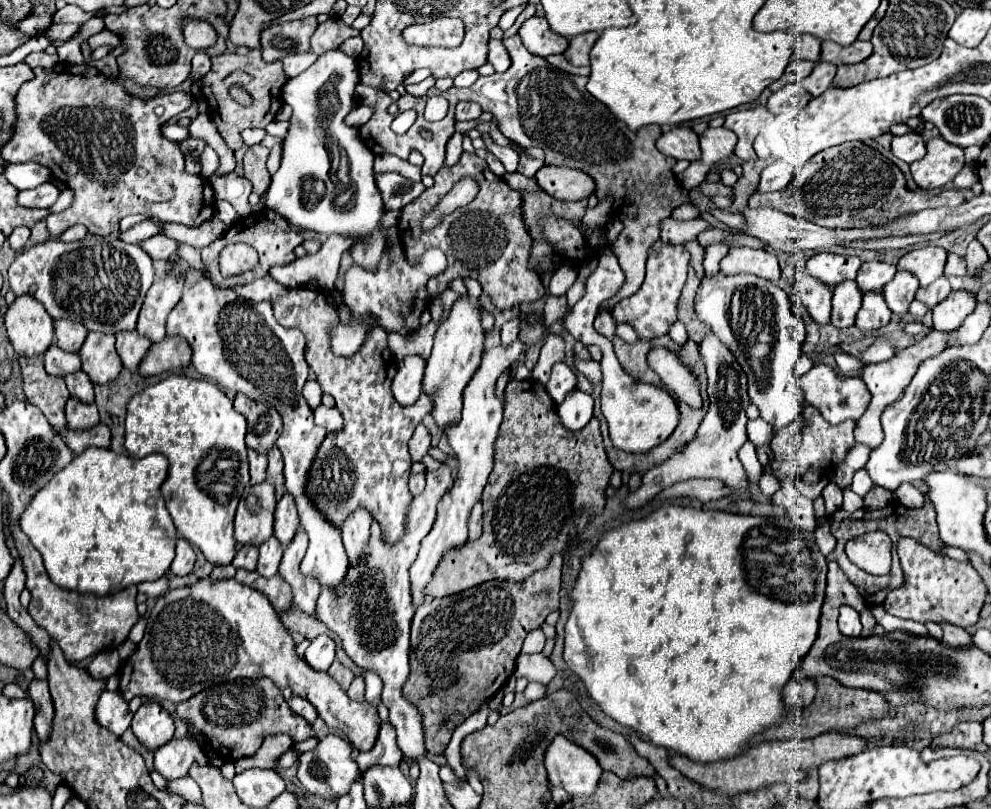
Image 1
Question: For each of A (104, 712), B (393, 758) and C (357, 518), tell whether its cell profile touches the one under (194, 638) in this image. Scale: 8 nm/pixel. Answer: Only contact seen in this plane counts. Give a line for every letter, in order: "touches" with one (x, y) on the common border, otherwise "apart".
A: touches (122, 695)
B: touches (374, 741)
C: apart

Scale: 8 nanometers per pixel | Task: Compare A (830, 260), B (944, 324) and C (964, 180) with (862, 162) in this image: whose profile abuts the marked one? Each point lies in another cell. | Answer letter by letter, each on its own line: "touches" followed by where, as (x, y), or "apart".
A: apart
B: apart
C: touches (957, 188)

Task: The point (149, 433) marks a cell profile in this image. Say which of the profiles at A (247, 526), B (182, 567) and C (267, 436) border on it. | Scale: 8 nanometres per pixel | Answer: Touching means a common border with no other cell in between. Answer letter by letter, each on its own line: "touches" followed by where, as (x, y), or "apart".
A: touches (235, 512)
B: touches (188, 540)
C: touches (245, 421)

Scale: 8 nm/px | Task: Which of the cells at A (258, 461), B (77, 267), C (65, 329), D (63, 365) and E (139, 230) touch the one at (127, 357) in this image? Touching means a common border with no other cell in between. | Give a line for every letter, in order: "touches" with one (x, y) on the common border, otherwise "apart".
A: apart
B: touches (124, 331)
C: apart
D: apart
E: apart

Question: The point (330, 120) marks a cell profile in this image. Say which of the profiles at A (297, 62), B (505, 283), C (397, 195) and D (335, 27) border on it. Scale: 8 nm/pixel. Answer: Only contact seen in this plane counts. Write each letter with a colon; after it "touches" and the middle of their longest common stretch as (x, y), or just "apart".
A: touches (304, 69)
B: touches (399, 241)
C: touches (379, 192)
D: touches (327, 50)

